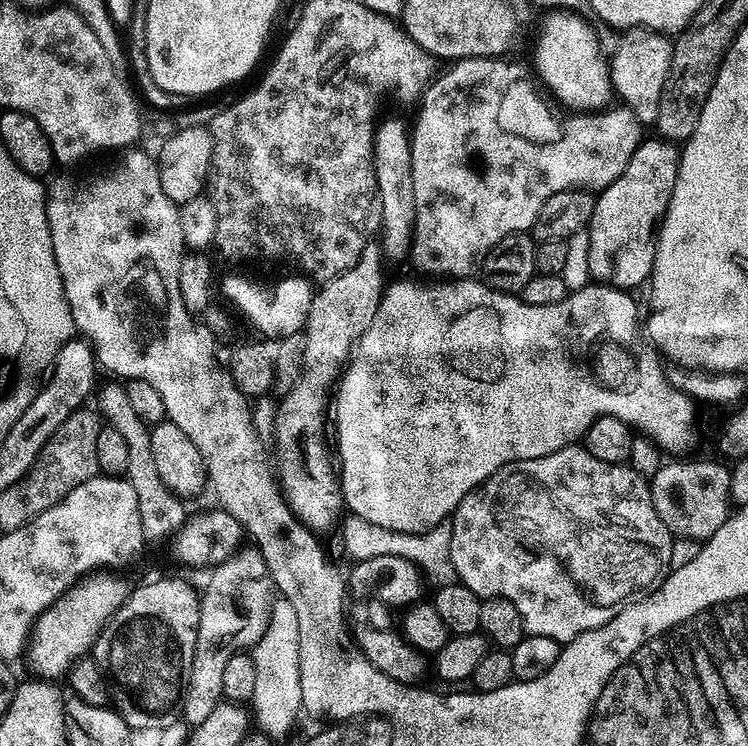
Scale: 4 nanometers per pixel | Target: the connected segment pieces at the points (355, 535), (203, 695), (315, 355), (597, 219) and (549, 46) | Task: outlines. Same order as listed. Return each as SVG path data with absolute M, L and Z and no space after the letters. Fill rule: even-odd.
M359 518L349 519L344 528L344 548L352 555L353 561L369 560L379 556L400 556L416 565L425 581L432 583L433 589L457 583L456 571L450 562L451 523L436 524L425 532L395 532L382 526L374 526Z
M241 549L231 559L215 565L200 596L200 621L196 631L194 662L190 662L190 682L184 691L182 719L189 726L198 726L222 702L222 678L226 662L234 654L255 648L266 634L270 618L274 585L266 562L259 550Z
M370 242L362 250L358 262L354 262L354 266L350 266L350 270L338 274L332 280L323 281L315 289L312 305L308 311L308 320L302 329L306 338L306 358L304 359L302 378L292 389L283 393L276 410L274 441L276 440L277 448L276 460L280 463L280 472L278 468L279 485L282 487L288 507L297 517L303 518L309 525L315 526L317 529L326 527L332 518L339 514L340 508L342 512L338 474L334 469L333 459L331 462L328 458L328 450L324 446L324 406L327 402L329 405L330 389L339 381L357 342L374 322L374 314L378 314L380 297L384 295L386 287L384 264L386 265L386 256L381 245Z
M663 138L641 140L634 158L610 187L596 196L592 221L587 226L592 280L621 290L633 290L652 275L656 262L658 225L678 178L681 149Z
M564 10L549 11L547 16L548 22L538 44L535 75L542 84L544 79L543 87L566 105L578 110L603 109L611 101L608 99L613 99L614 89L610 64L606 56L600 53L600 40L595 30Z

